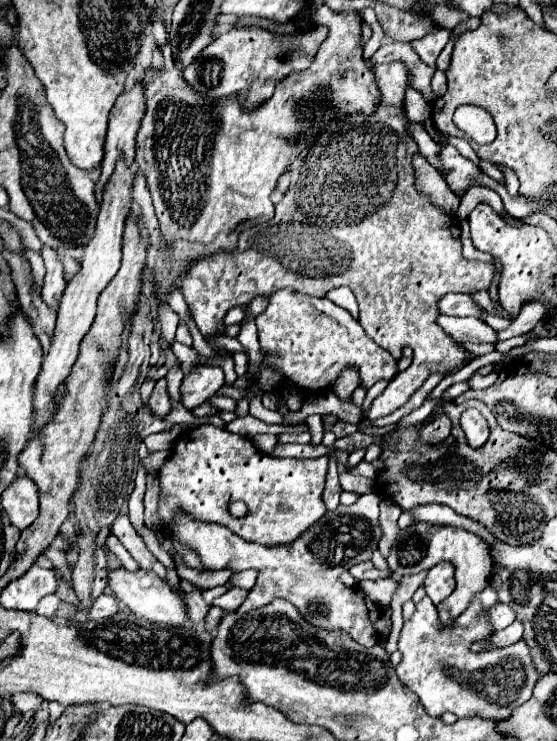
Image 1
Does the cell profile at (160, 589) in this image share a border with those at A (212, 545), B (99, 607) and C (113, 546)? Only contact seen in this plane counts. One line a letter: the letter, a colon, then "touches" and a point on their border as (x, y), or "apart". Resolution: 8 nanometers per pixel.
A: apart
B: touches (116, 599)
C: touches (129, 569)

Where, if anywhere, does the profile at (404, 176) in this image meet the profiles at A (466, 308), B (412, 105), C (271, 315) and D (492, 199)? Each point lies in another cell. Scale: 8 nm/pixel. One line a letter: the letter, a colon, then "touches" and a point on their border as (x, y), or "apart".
A: touches (447, 294)
B: touches (403, 105)
C: touches (375, 341)
D: touches (457, 219)

